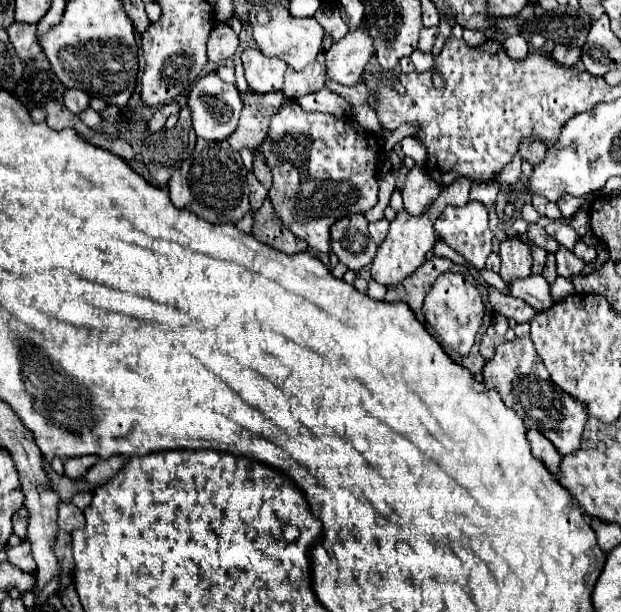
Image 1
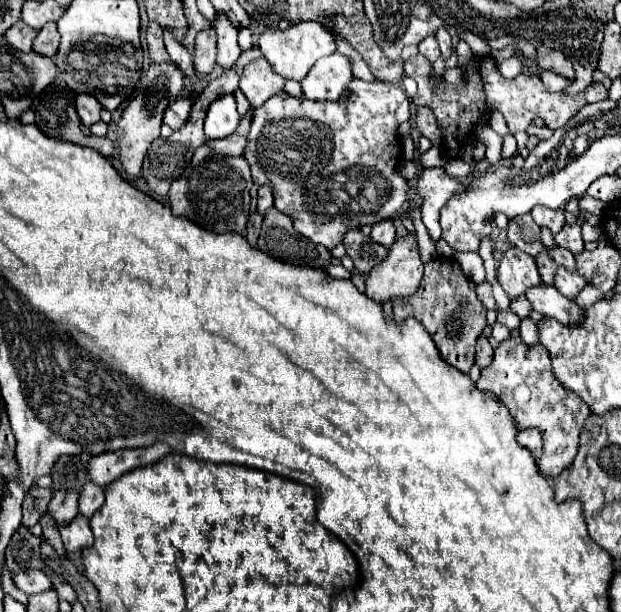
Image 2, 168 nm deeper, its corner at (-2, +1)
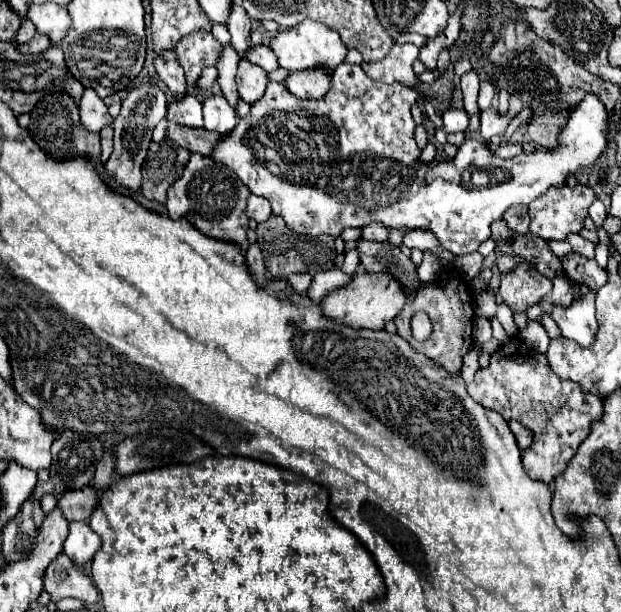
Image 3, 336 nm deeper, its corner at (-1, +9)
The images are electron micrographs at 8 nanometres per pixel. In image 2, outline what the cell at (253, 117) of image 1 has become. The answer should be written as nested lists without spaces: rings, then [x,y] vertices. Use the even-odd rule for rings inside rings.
[[[248,112],[236,132],[228,138],[222,138],[222,140],[206,140],[206,146],[210,146],[216,154],[222,154],[222,156],[242,156],[244,148],[246,148],[246,136],[248,136],[248,130],[250,130],[250,120],[252,120],[252,112]]]

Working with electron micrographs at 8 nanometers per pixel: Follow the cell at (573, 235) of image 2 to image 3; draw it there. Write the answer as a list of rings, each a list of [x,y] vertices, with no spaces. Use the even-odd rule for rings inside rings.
[[[569,234],[569,236],[567,236],[567,242],[571,244],[573,252],[577,252],[577,254],[581,254],[581,256],[585,256],[585,258],[593,258],[593,254],[595,254],[595,244],[593,244],[593,242],[585,240],[585,238],[579,236],[579,234]]]

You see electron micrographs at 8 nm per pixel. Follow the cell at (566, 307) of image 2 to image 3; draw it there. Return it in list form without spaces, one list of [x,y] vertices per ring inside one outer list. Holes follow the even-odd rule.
[[[589,290],[585,296],[573,300],[571,306],[553,304],[551,318],[561,328],[561,334],[587,346],[595,340],[597,320],[595,320],[595,294],[597,290]]]

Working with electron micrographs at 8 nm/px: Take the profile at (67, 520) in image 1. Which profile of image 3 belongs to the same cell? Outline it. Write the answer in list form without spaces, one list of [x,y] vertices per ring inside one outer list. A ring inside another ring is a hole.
[[[73,522],[69,526],[69,536],[63,542],[63,552],[71,556],[71,560],[81,566],[93,558],[93,554],[101,548],[99,536],[89,528],[87,522]]]

